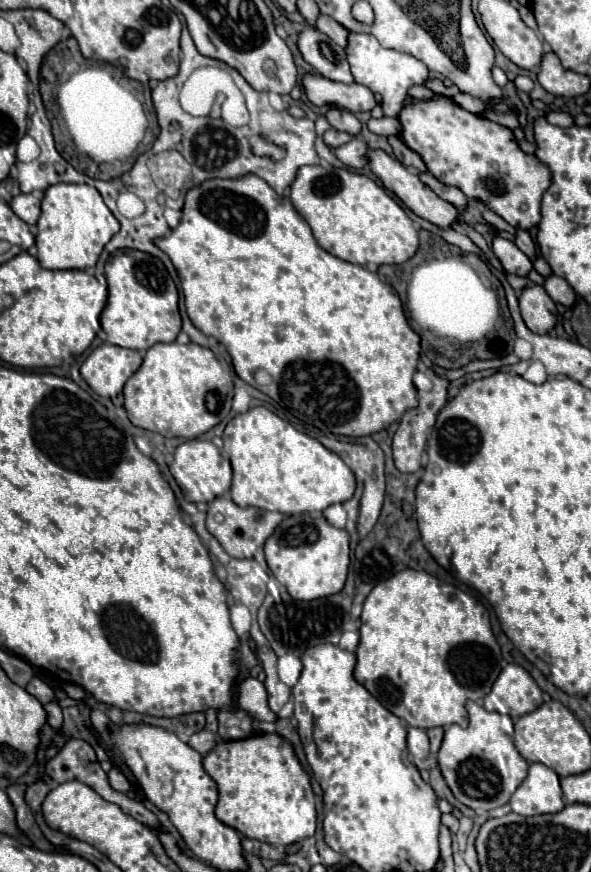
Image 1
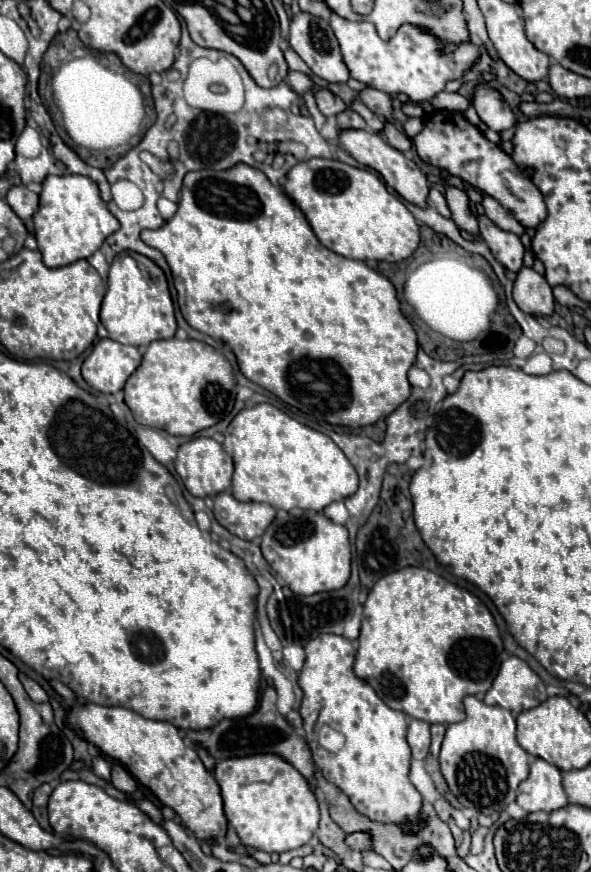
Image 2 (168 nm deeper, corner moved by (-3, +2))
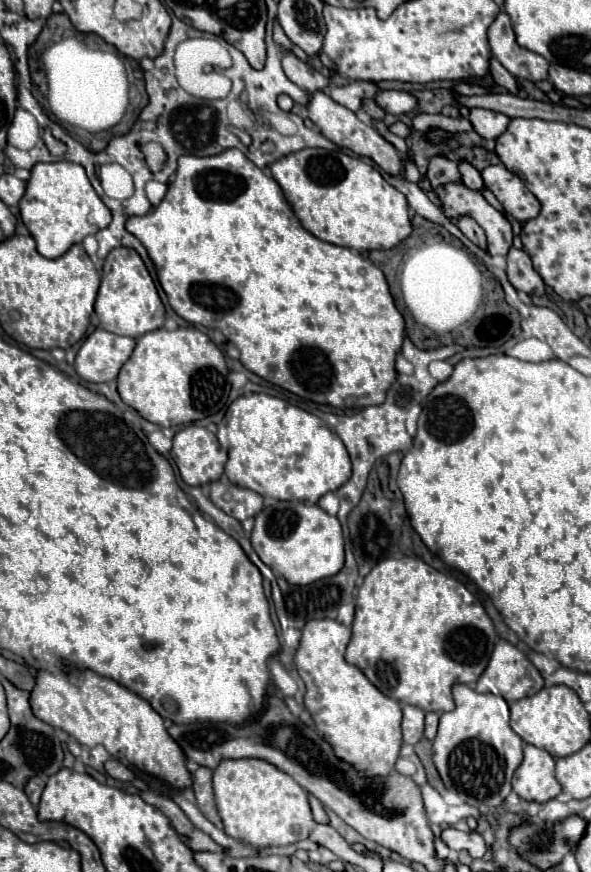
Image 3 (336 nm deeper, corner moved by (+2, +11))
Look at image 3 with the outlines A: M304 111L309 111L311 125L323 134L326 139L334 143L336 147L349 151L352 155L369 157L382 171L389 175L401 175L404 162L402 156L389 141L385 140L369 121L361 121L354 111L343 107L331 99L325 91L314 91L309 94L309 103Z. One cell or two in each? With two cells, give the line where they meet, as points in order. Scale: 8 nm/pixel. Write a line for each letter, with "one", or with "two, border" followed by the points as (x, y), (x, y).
A: one

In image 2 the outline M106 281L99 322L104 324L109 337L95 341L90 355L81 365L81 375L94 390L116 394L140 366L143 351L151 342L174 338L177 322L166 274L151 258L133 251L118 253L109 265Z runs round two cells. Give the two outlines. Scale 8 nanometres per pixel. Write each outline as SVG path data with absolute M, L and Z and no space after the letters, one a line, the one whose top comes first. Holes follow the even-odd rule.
M120 252L109 265L106 281L99 322L104 324L111 340L144 351L155 340L174 338L177 331L174 302L166 274L154 260L138 252Z
M109 337L97 339L81 365L81 375L94 390L116 394L123 390L142 358L143 350L135 346L120 344Z

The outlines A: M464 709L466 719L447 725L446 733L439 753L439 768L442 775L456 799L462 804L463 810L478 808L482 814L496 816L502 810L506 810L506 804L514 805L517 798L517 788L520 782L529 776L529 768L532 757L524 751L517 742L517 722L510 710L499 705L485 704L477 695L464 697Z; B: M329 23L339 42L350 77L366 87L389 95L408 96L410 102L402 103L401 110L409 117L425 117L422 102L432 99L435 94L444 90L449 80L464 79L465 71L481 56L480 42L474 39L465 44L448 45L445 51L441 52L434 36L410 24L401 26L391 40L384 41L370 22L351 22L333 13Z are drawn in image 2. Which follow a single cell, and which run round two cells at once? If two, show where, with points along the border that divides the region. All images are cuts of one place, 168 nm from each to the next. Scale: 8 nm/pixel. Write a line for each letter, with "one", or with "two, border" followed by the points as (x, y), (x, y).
A: one
B: one

